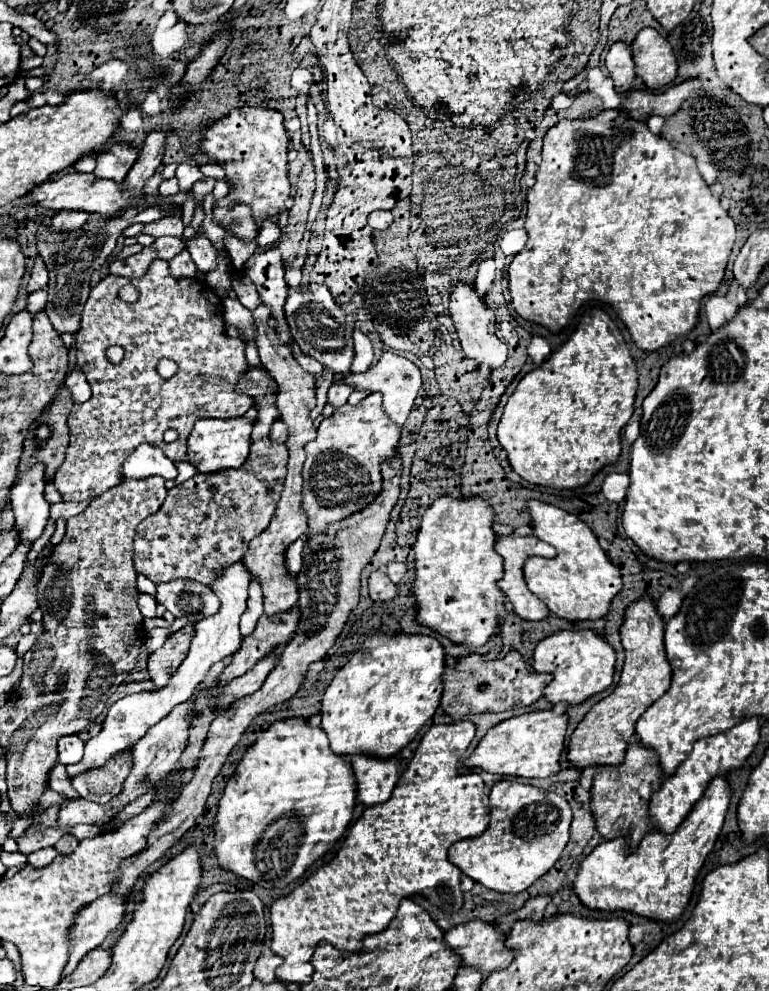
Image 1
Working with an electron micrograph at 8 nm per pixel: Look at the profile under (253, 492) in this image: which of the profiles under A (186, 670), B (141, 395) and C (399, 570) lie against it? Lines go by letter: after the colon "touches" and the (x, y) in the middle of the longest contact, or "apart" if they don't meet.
A: touches (223, 570)
B: touches (242, 393)
C: apart

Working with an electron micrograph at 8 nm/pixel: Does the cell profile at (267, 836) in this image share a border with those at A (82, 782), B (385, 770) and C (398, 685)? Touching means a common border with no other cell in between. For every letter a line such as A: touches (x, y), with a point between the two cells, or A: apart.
A: apart
B: touches (354, 778)
C: touches (330, 745)

